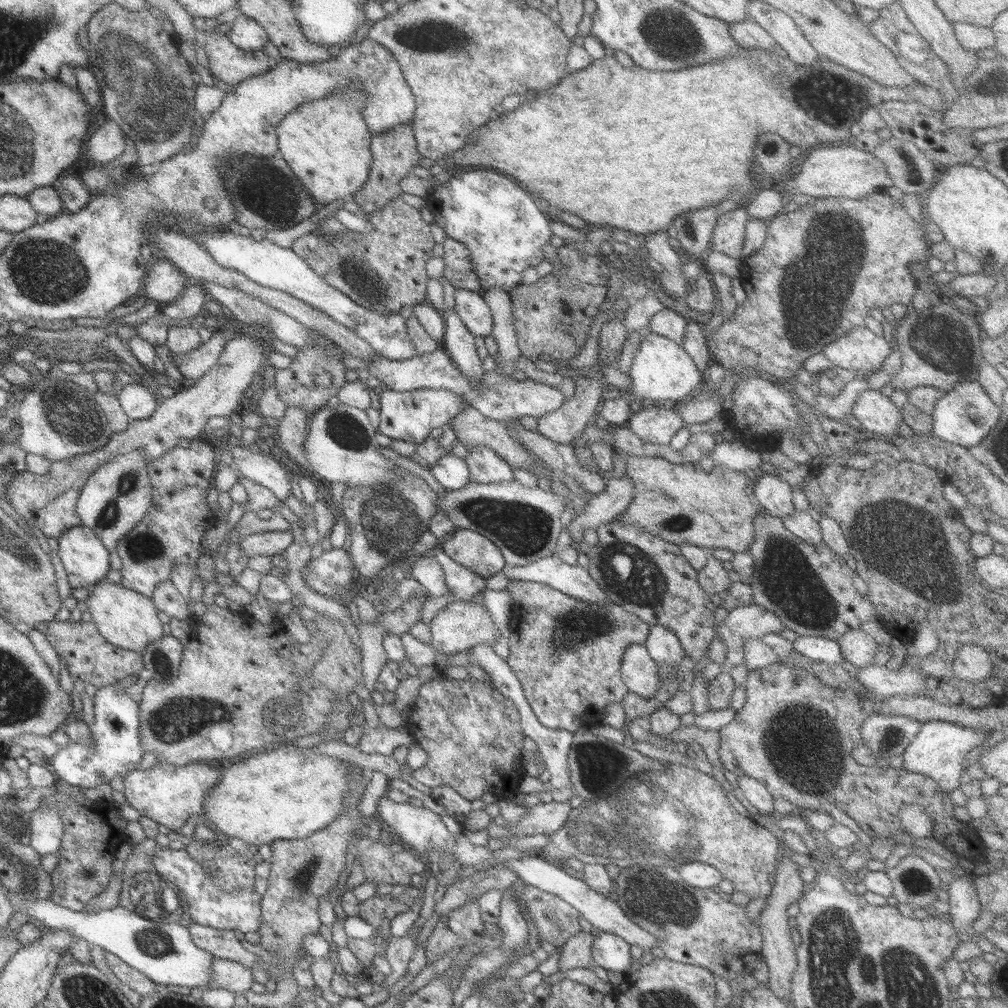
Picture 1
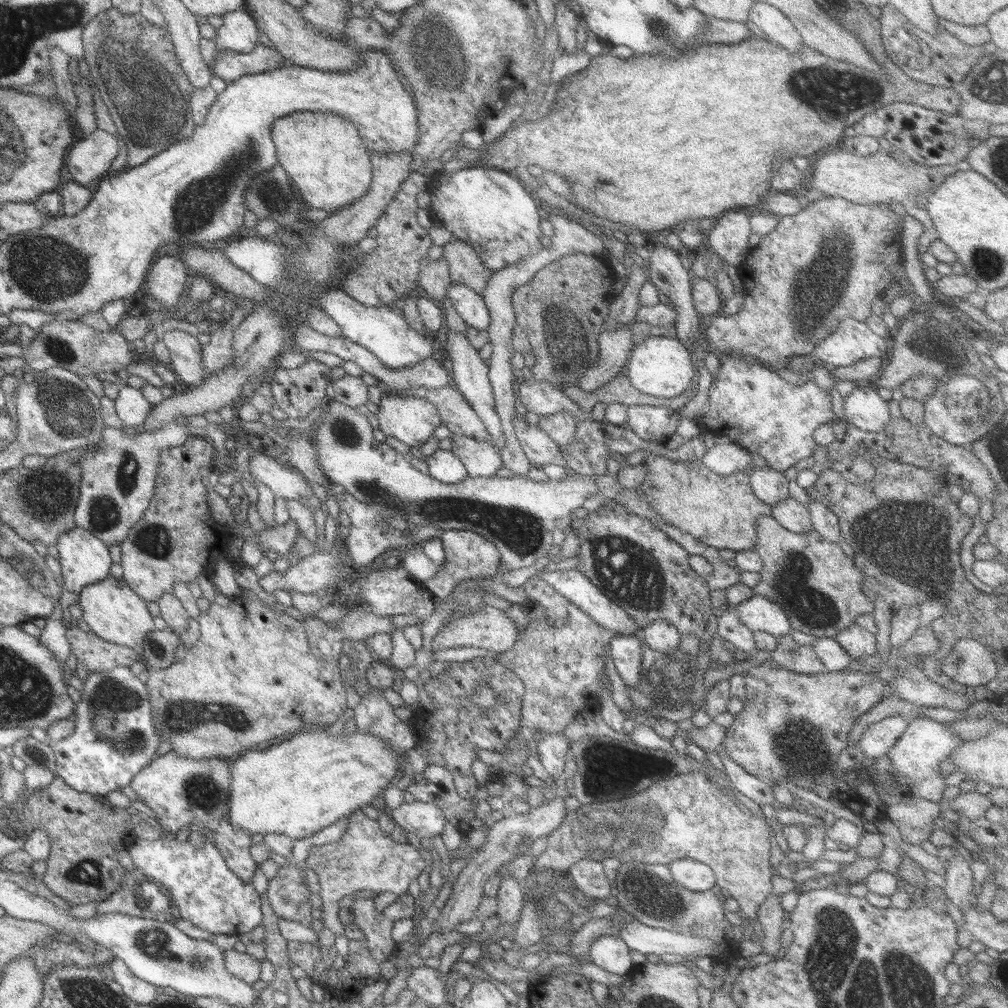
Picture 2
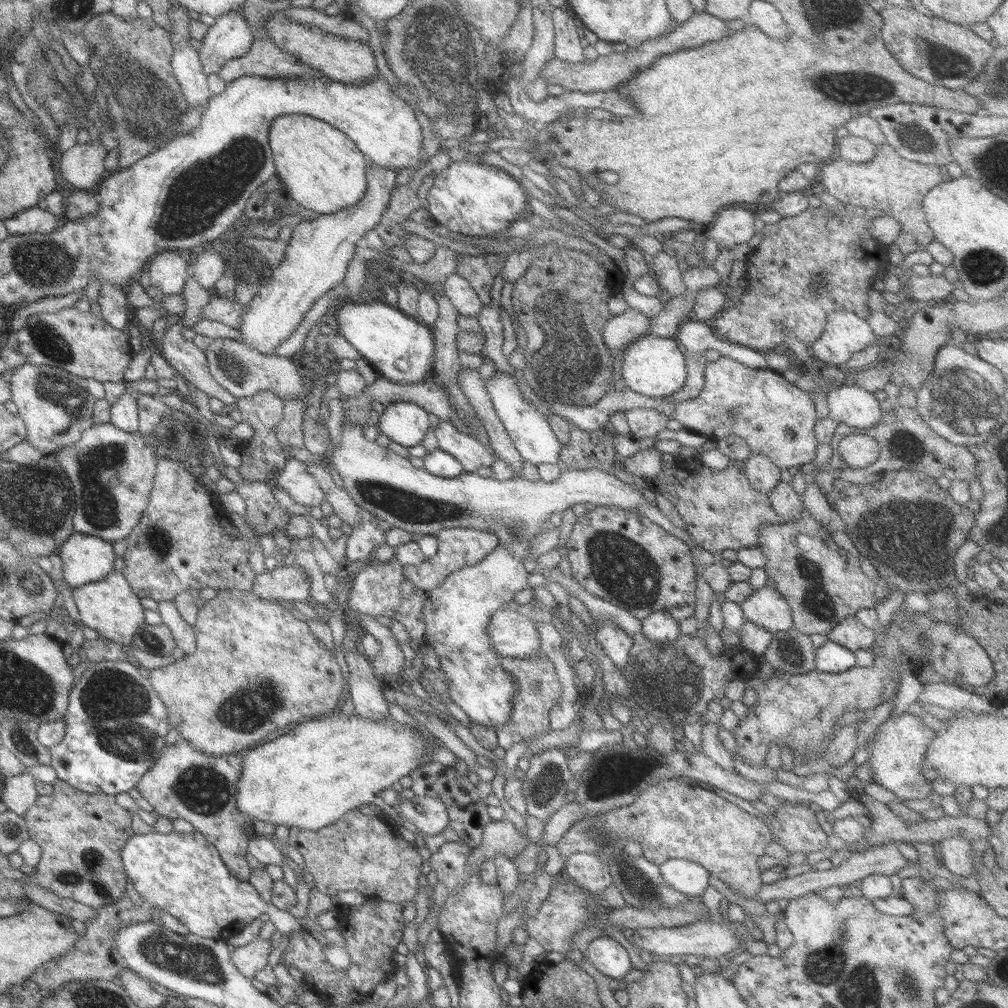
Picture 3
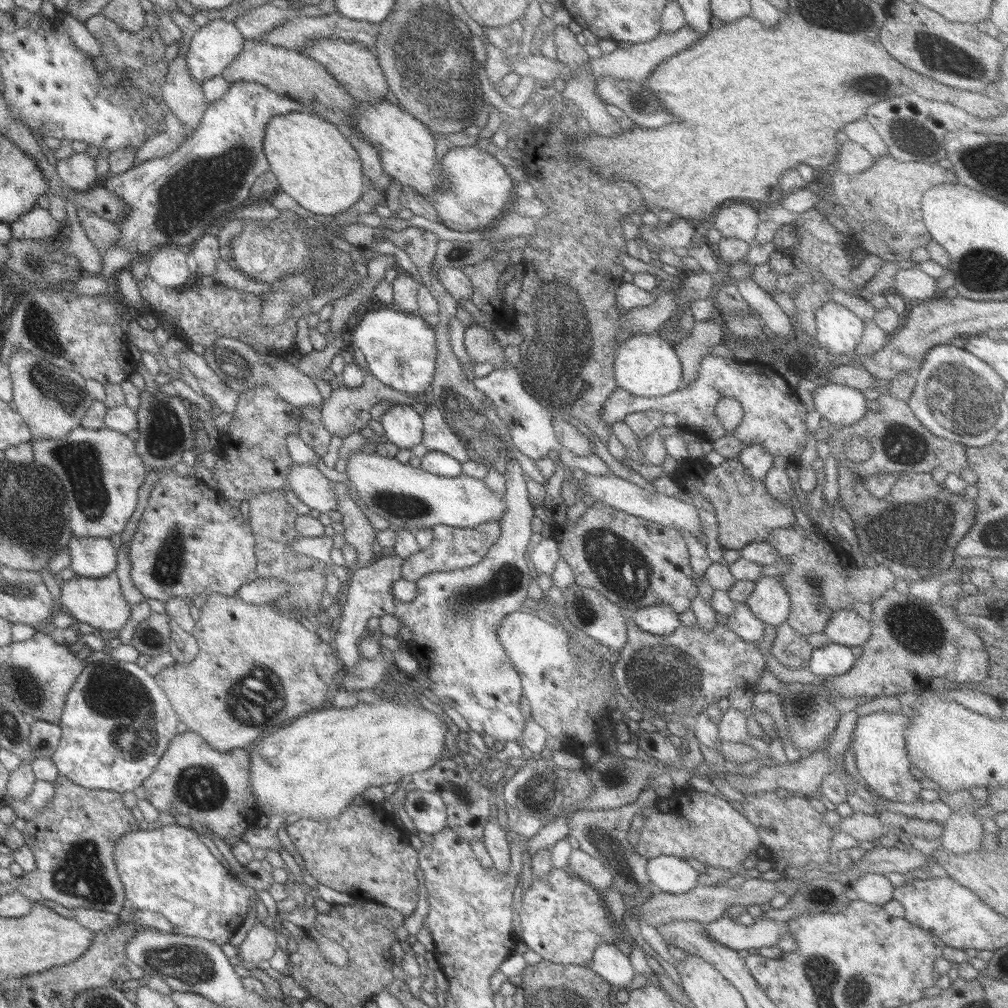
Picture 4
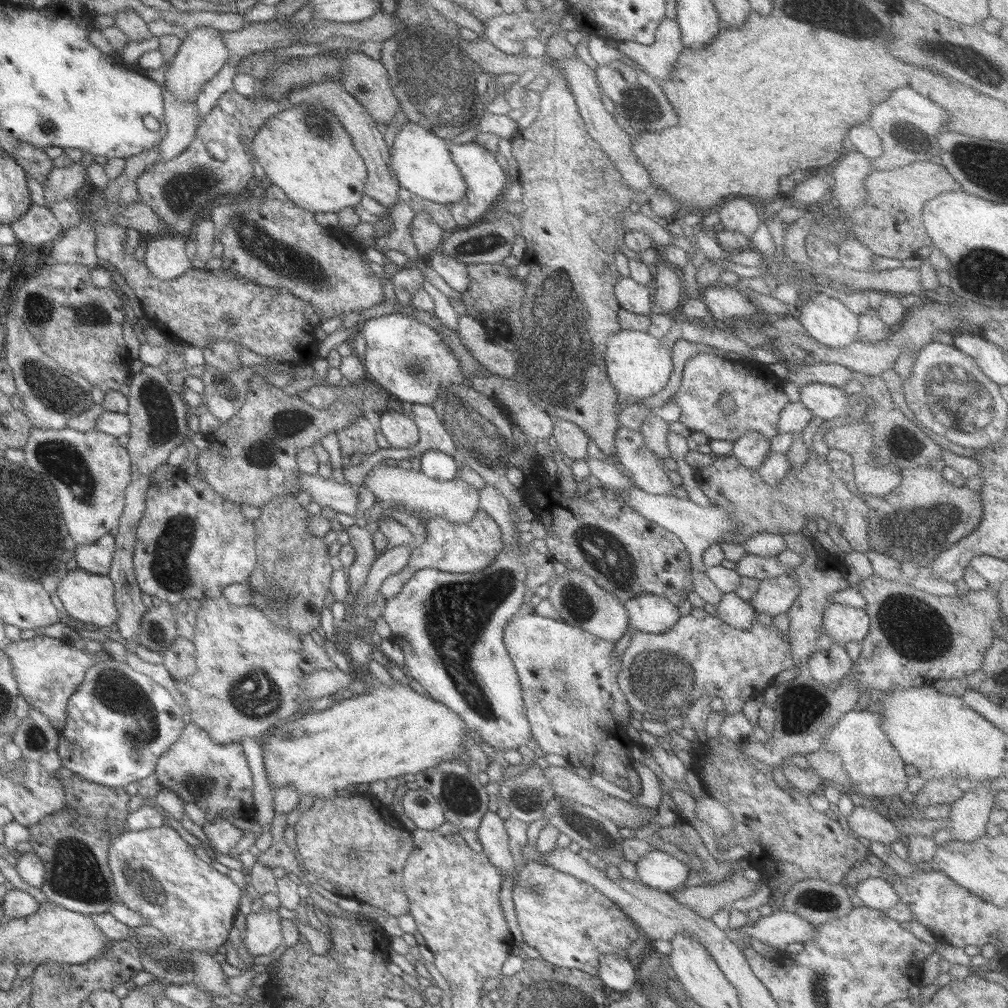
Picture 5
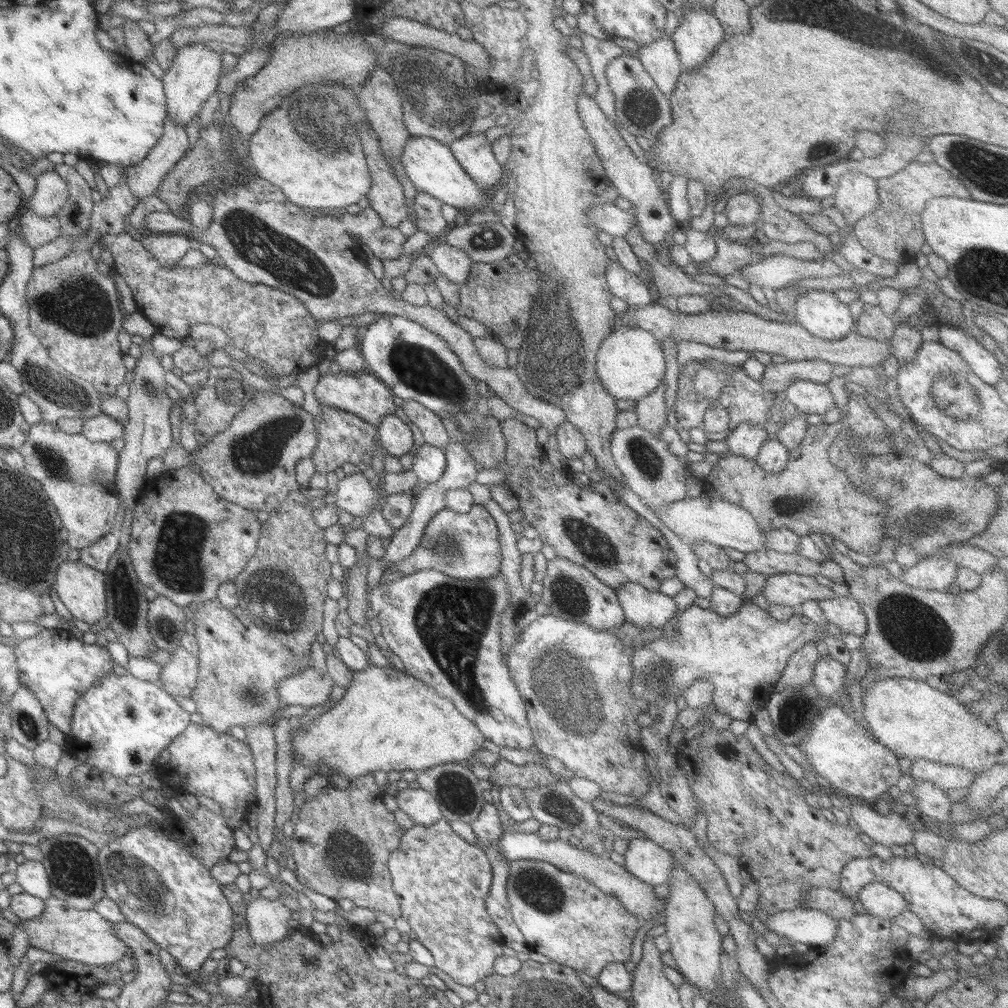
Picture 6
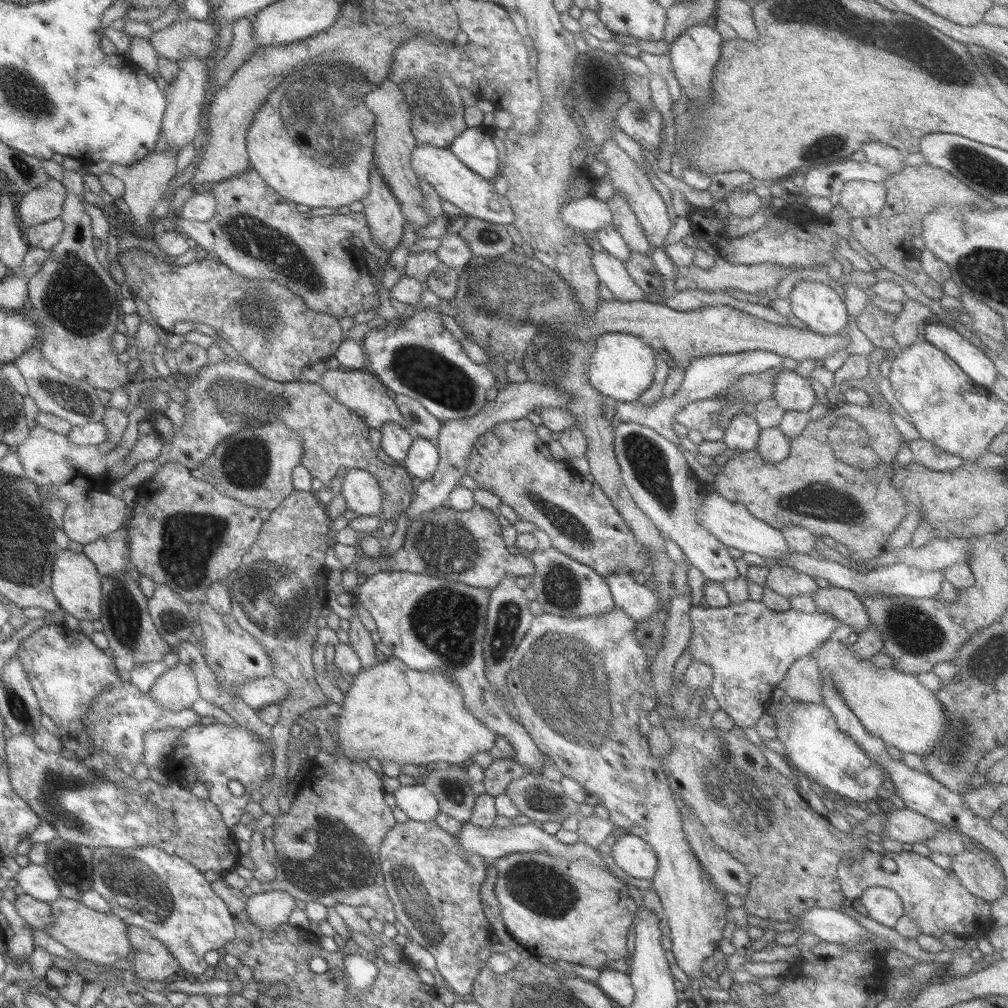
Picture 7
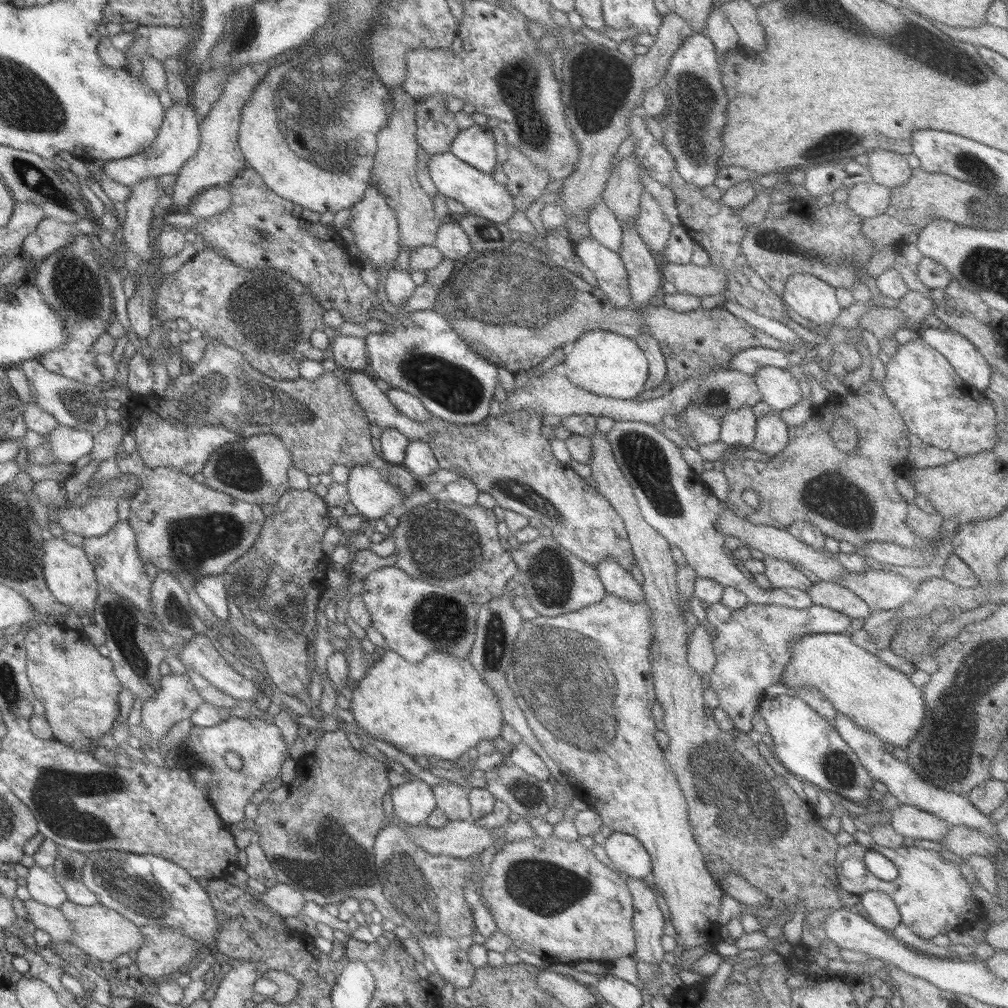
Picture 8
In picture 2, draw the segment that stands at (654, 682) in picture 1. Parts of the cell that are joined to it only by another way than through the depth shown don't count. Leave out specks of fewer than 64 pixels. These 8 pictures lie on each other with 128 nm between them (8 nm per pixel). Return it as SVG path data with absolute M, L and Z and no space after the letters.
M615 635L609 639L609 658L625 684L636 689L640 681L641 640L631 635Z

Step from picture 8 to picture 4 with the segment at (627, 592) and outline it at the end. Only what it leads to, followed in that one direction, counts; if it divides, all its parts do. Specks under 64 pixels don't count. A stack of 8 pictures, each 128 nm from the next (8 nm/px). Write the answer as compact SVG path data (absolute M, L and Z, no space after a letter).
M663 603L638 608L628 614L631 616L631 620L637 625L637 628L655 636L670 635L680 625L678 614L673 612L671 607Z

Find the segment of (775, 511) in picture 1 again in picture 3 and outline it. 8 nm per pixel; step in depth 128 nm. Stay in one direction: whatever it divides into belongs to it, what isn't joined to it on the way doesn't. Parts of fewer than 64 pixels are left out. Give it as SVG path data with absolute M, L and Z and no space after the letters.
M750 453L743 461L743 474L753 489L768 495L779 483L779 469L767 457Z

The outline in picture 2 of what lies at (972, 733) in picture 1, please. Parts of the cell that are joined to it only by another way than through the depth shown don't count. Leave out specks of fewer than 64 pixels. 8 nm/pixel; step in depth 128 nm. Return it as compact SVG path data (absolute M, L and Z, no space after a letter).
M929 718L907 720L903 733L886 753L891 761L891 774L901 776L911 782L911 794L923 800L938 803L946 788L943 774L938 771L941 762L963 742L959 736L948 730L944 723L937 723Z

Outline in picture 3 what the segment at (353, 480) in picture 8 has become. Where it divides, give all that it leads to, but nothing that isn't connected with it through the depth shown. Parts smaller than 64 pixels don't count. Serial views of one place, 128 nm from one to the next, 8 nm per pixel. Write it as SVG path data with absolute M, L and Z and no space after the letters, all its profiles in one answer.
M287 457L283 468L275 472L270 485L287 492L301 506L320 506L324 502L323 491L318 488L317 482L307 473L305 465L294 458Z

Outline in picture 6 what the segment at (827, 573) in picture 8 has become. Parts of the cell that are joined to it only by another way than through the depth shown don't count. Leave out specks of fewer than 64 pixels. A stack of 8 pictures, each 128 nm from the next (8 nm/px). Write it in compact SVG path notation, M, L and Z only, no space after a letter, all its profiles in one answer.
M709 495L687 497L655 508L653 515L663 527L667 527L667 530L675 533L685 545L689 545L689 548L693 543L705 541L722 549L731 548L742 555L766 549L763 545L764 532L759 529L755 519L743 508L719 498L711 498Z

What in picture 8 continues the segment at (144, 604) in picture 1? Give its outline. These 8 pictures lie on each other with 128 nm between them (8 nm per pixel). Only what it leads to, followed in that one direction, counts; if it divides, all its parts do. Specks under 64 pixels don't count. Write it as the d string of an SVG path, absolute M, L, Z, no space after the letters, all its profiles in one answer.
M49 537L43 541L41 545L41 572L43 572L43 578L48 591L51 596L61 605L67 607L68 612L74 612L79 617L90 617L94 614L95 601L98 595L97 583L93 574L93 565L89 562L85 556L83 549L80 547L69 545L64 539L58 537Z

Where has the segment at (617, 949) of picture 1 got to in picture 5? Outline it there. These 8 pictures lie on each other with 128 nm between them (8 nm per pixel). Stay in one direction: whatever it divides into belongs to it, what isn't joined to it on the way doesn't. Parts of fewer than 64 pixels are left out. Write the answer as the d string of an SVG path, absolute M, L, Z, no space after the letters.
M599 956L596 977L602 982L606 991L625 994L637 980L636 962L621 956Z

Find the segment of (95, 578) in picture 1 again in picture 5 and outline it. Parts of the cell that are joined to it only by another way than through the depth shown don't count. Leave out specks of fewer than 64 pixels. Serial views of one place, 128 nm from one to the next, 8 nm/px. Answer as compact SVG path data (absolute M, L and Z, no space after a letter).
M107 533L91 544L75 547L70 555L75 557L76 568L88 573L103 575L109 570L113 550L114 539Z

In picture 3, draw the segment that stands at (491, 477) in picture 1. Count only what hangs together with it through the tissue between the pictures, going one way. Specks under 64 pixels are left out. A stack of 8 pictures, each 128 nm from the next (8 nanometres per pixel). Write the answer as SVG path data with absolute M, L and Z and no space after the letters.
M439 421L433 427L433 436L437 438L437 449L450 454L462 466L463 471L477 472L477 469L489 467L495 457L485 446L467 432L459 432L451 423Z

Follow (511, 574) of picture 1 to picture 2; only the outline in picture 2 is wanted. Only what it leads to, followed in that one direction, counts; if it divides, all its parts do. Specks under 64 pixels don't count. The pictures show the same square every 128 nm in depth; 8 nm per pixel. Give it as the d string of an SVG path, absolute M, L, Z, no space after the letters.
M541 569L536 574L552 589L555 589L555 592L566 598L573 606L577 606L581 612L587 614L597 626L601 626L605 630L611 630L611 632L621 632L621 635L639 634L637 624L629 618L627 611L612 600L609 600L600 590L597 590L589 582L589 578L583 576L581 572L577 572L575 569L552 571Z

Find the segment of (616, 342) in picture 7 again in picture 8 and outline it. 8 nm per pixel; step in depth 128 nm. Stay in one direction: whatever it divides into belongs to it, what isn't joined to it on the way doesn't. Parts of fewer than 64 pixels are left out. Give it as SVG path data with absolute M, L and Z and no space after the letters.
M591 330L565 347L565 358L556 370L573 386L591 394L617 400L629 400L642 390L648 378L647 358L634 340L603 330Z

